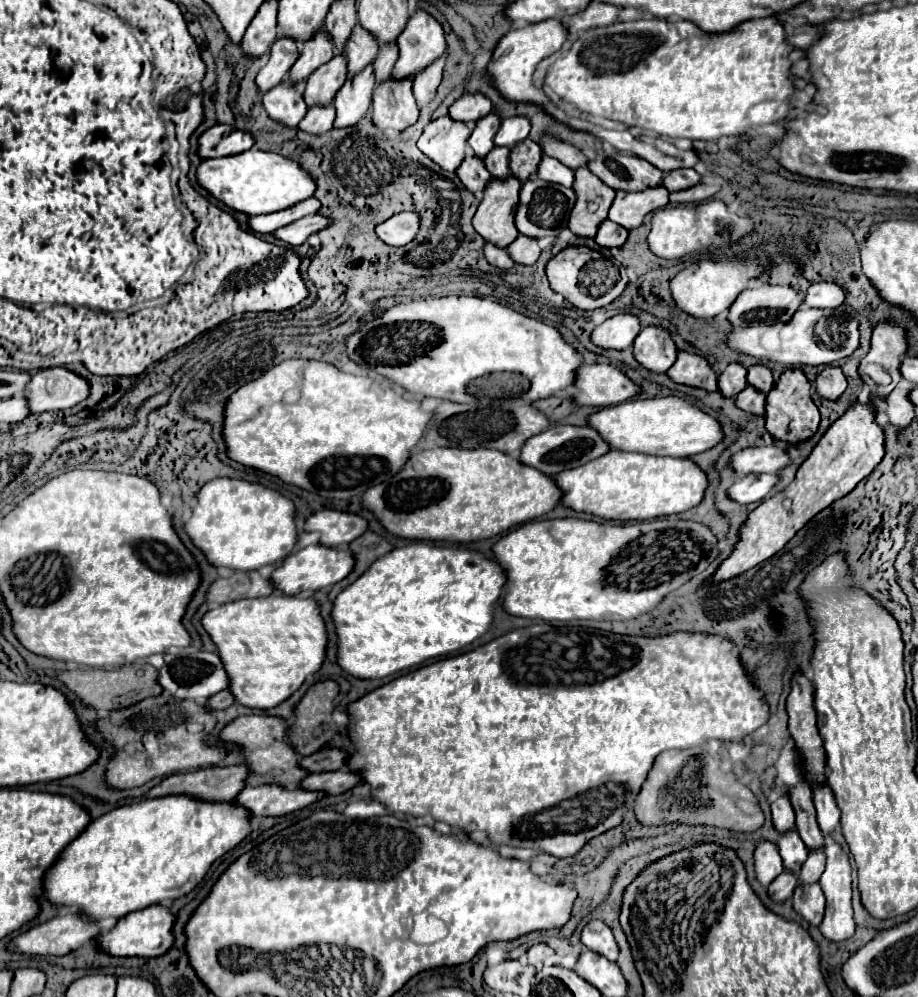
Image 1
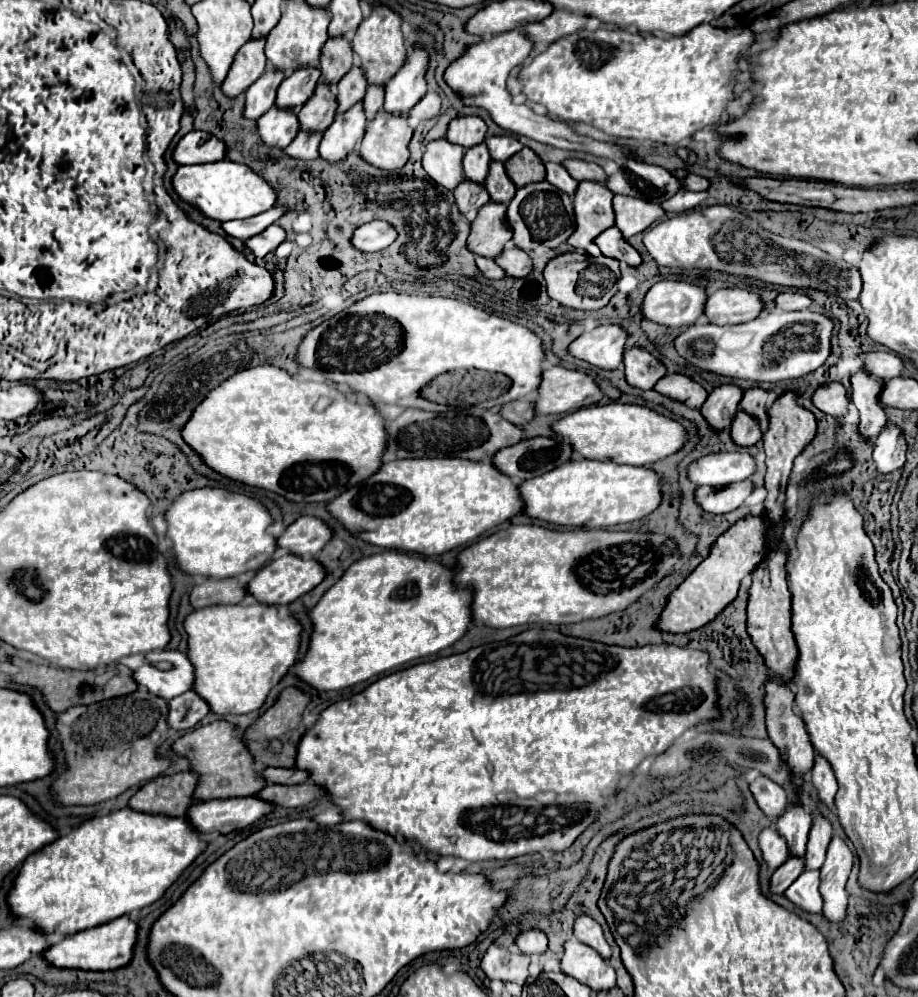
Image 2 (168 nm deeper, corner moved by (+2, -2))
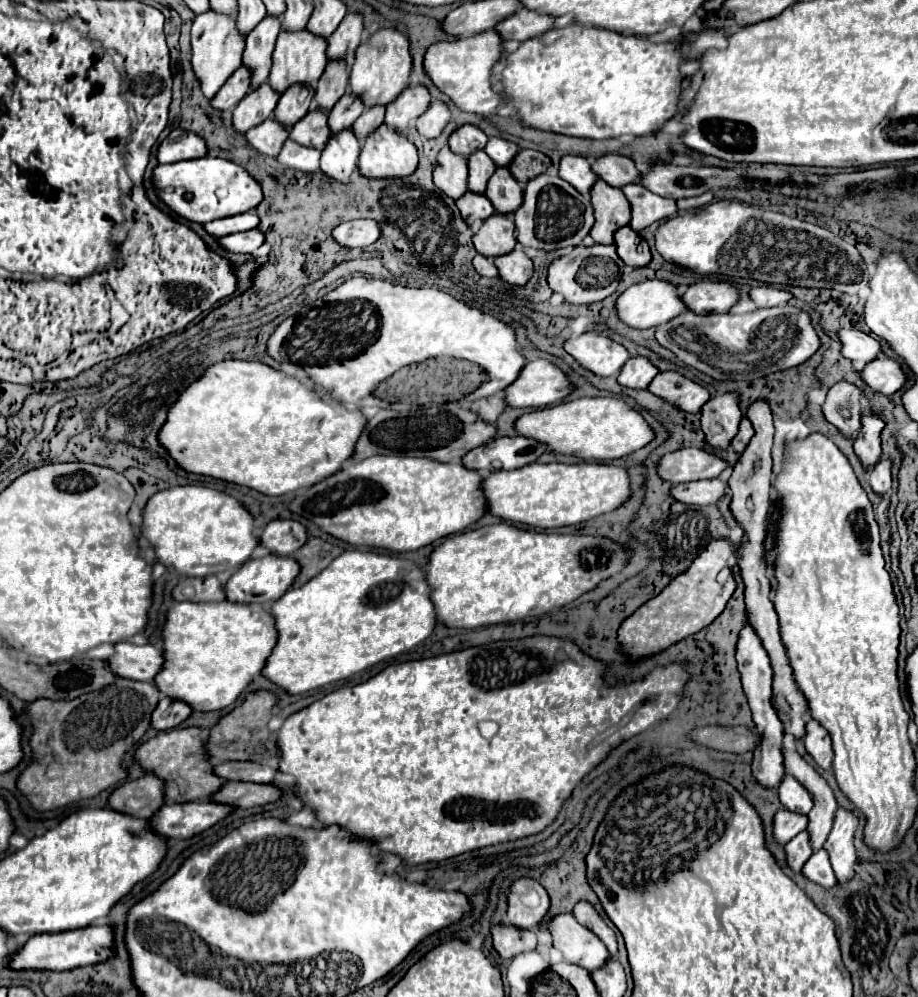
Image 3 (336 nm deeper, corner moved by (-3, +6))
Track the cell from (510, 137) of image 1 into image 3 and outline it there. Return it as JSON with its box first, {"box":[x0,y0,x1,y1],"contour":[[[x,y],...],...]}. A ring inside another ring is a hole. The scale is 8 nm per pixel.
{"box":[483,137,519,167],"contour":[[[491,137],[489,143],[485,145],[483,149],[497,167],[509,167],[509,163],[513,161],[513,157],[517,155],[519,147],[515,143],[509,143],[509,141],[503,141],[499,137]]]}

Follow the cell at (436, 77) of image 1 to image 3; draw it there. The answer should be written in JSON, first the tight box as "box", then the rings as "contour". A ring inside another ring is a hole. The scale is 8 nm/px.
{"box":[417,101,451,139],"contour":[[[433,101],[431,107],[425,111],[425,115],[421,115],[417,119],[417,131],[421,137],[437,139],[443,133],[449,119],[451,119],[451,113],[449,113],[447,105],[441,101]]]}

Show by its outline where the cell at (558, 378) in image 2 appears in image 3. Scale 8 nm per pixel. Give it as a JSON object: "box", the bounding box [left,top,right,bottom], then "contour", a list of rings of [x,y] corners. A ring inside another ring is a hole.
{"box":[505,359,571,409],"contour":[[[537,359],[519,371],[519,379],[511,387],[505,387],[505,403],[507,407],[541,409],[561,403],[571,389],[567,375],[559,367],[547,359]]]}

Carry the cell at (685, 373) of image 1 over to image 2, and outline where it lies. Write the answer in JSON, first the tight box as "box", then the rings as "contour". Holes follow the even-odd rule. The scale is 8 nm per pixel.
{"box":[654,373,708,407],"contour":[[[670,373],[670,375],[662,377],[654,385],[654,389],[658,393],[670,395],[672,399],[684,401],[688,407],[702,407],[702,403],[708,397],[708,391],[700,383],[696,383],[694,379],[684,375],[684,373]]]}

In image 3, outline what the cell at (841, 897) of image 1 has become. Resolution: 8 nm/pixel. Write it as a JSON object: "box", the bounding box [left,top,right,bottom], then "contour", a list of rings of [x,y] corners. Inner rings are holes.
{"box":[825,807,859,883],"contour":[[[839,807],[833,819],[833,829],[825,841],[825,849],[829,853],[829,859],[839,883],[849,881],[855,875],[853,865],[857,861],[857,855],[855,855],[853,837],[855,837],[857,825],[859,825],[859,817]]]}

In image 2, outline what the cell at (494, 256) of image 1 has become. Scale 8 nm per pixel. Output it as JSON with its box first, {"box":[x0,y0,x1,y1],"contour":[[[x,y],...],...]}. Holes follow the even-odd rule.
{"box":[476,257,506,279],"contour":[[[476,257],[476,265],[478,265],[478,269],[480,269],[488,279],[504,279],[504,277],[506,277],[506,273],[502,271],[502,267],[498,267],[494,259]]]}

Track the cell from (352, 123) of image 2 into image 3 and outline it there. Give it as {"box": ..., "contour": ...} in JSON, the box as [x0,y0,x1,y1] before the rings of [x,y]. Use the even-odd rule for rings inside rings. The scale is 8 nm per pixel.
{"box":[321,129,359,183],"contour":[[[345,129],[329,139],[321,155],[321,171],[337,183],[349,183],[351,175],[357,169],[357,161],[359,161],[359,141],[355,139],[351,129]]]}

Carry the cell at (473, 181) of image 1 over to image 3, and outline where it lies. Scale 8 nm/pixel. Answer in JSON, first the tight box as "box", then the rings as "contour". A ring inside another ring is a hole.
{"box":[457,191,495,227],"contour":[[[467,191],[459,201],[457,201],[457,207],[461,211],[461,217],[465,219],[465,223],[469,227],[473,227],[475,223],[479,221],[485,221],[487,217],[491,217],[495,213],[491,201],[485,197],[485,195],[477,195],[477,193],[471,193]]]}

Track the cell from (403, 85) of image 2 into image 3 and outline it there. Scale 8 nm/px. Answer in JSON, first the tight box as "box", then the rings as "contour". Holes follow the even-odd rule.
{"box":[385,85,431,135],"contour":[[[423,85],[407,87],[393,103],[387,105],[385,125],[405,135],[409,121],[423,115],[423,111],[427,111],[427,105],[431,105],[431,97]]]}

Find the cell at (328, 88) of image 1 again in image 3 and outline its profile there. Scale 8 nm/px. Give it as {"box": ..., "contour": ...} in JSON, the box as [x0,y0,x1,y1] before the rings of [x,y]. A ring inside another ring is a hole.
{"box":[289,111,329,151],"contour":[[[311,111],[305,119],[293,125],[289,139],[303,145],[323,151],[329,139],[329,127],[327,127],[327,113],[323,111]]]}

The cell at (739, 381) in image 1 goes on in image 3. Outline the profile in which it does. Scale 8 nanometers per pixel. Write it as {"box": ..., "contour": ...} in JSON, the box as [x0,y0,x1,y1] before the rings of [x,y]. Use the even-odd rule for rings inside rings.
{"box":[701,393,743,449],"contour":[[[725,393],[709,399],[701,411],[701,427],[707,443],[715,449],[727,449],[739,431],[741,417],[743,413],[735,393]]]}

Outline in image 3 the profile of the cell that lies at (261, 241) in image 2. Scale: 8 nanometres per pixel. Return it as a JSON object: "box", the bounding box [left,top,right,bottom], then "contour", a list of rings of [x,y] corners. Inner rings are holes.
{"box":[217,229,265,253],"contour":[[[259,229],[233,233],[233,235],[225,235],[225,237],[217,239],[219,247],[229,251],[229,253],[253,253],[257,247],[261,247],[263,241],[265,239],[263,239],[263,233]]]}

